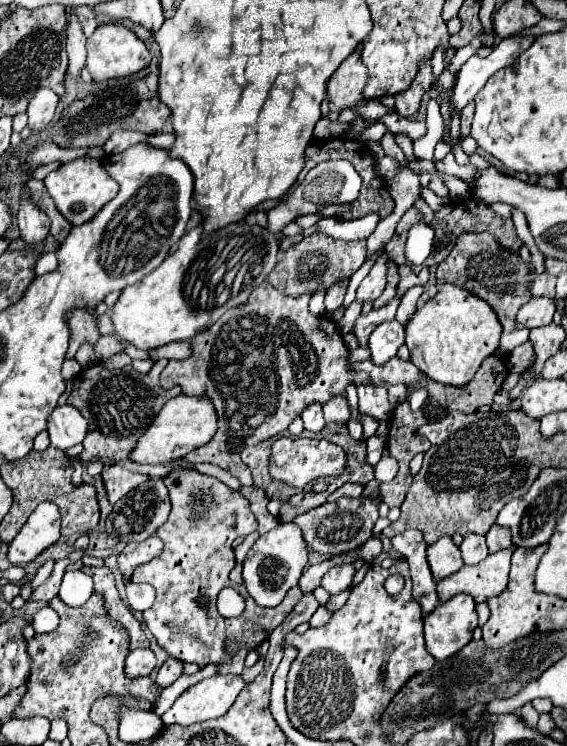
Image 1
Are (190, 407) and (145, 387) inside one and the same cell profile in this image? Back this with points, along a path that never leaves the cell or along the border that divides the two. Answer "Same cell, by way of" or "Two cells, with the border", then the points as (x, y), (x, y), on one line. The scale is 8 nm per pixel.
Two cells, with the border (136, 443), (140, 436), (144, 435), (148, 426), (152, 424), (158, 412), (164, 407), (164, 404), (181, 393)

